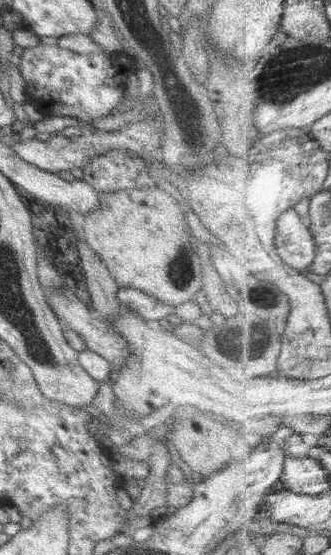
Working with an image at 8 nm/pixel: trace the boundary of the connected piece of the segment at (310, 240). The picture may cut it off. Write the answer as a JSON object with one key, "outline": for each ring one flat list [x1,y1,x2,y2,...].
{"outline":[[296,209,285,211,277,221,275,247,279,256,295,271,311,271,312,262,315,260,315,241,306,217,298,215]]}

